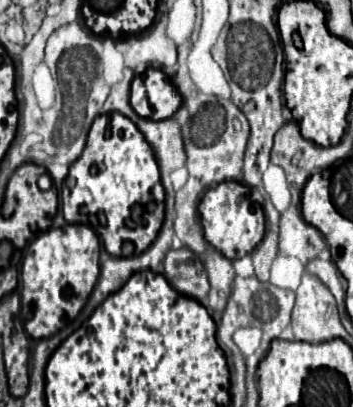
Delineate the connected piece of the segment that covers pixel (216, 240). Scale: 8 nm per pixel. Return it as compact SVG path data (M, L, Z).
M223 181L211 187L201 199L199 213L205 239L227 259L241 259L249 255L265 235L263 207L251 199L249 187L239 181Z

